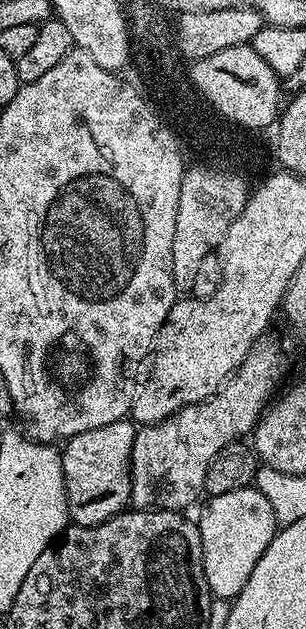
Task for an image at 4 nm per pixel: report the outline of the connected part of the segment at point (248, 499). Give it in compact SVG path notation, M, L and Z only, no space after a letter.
M254 486L213 496L206 502L200 516L197 516L206 584L216 599L232 600L244 589L279 525L269 500Z

